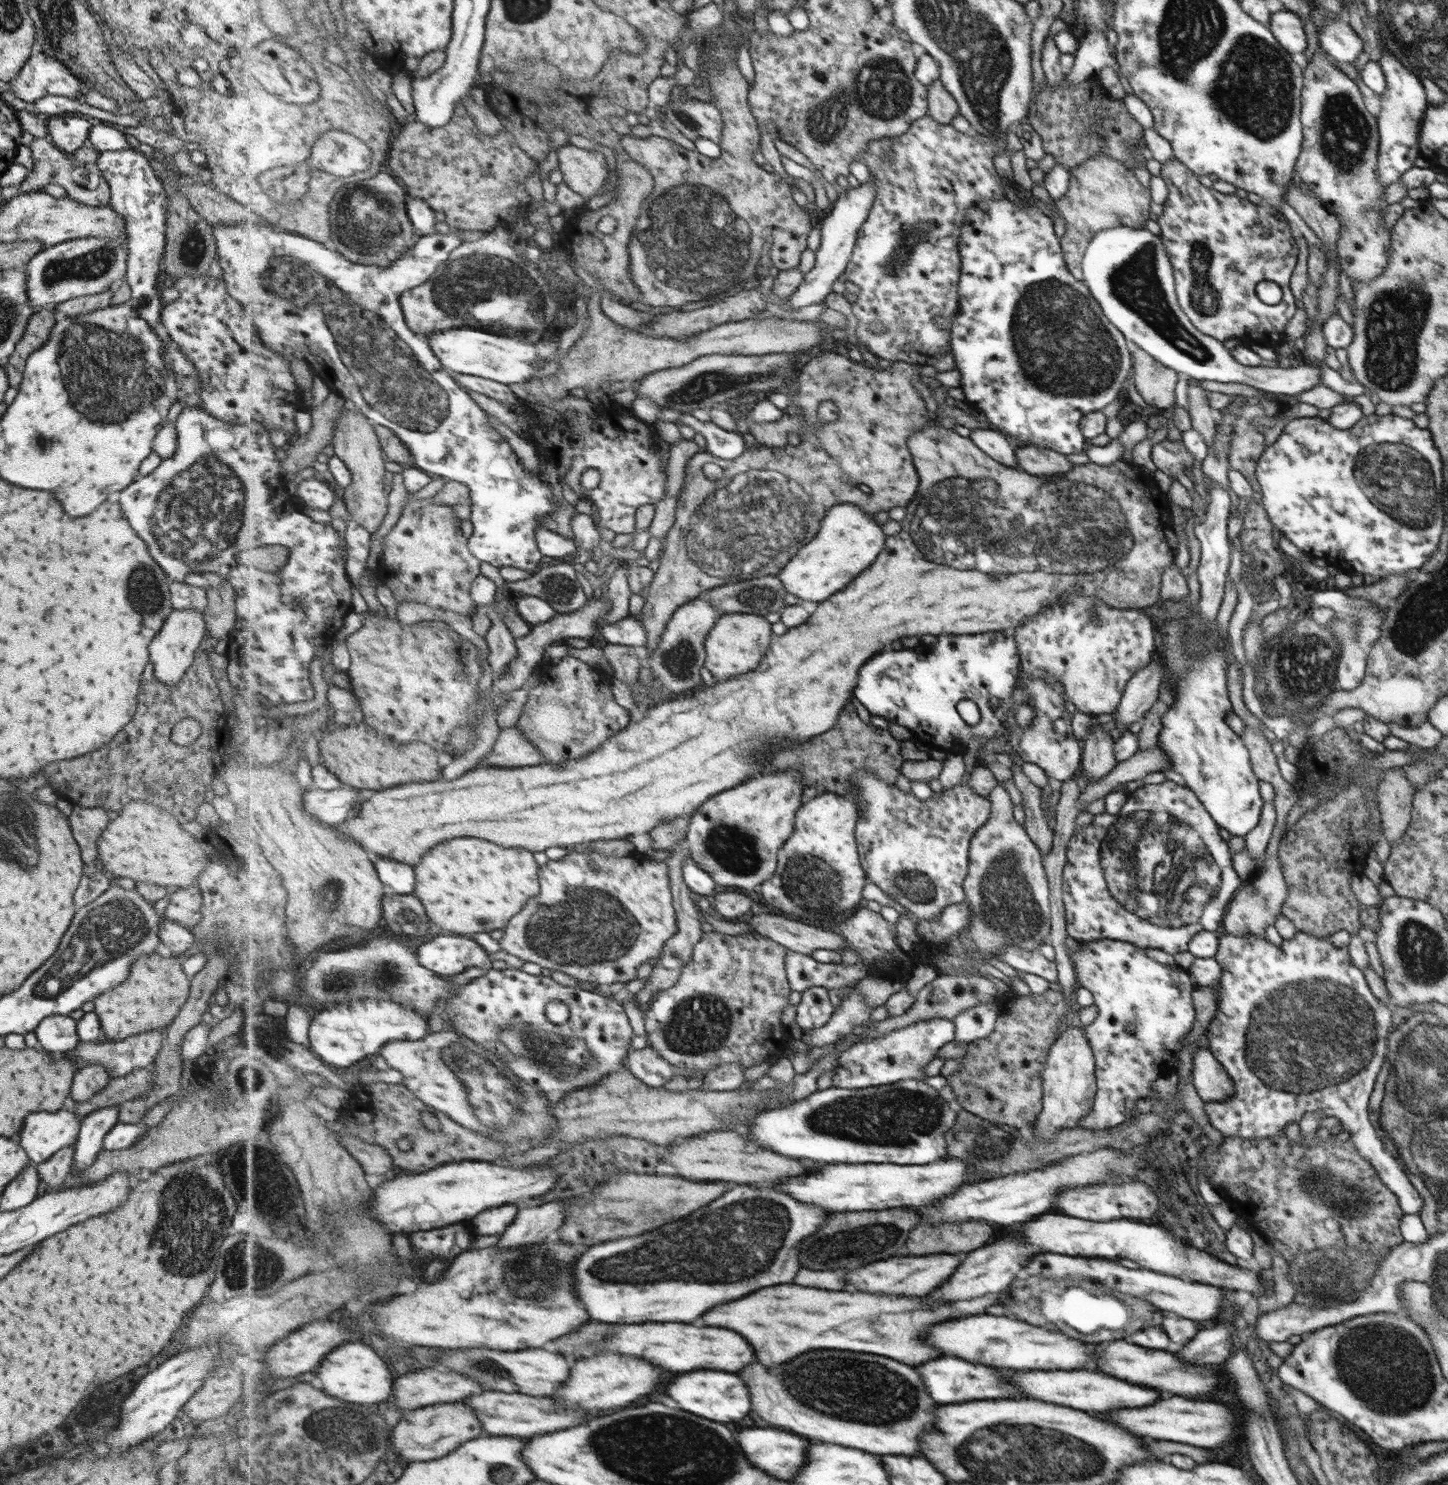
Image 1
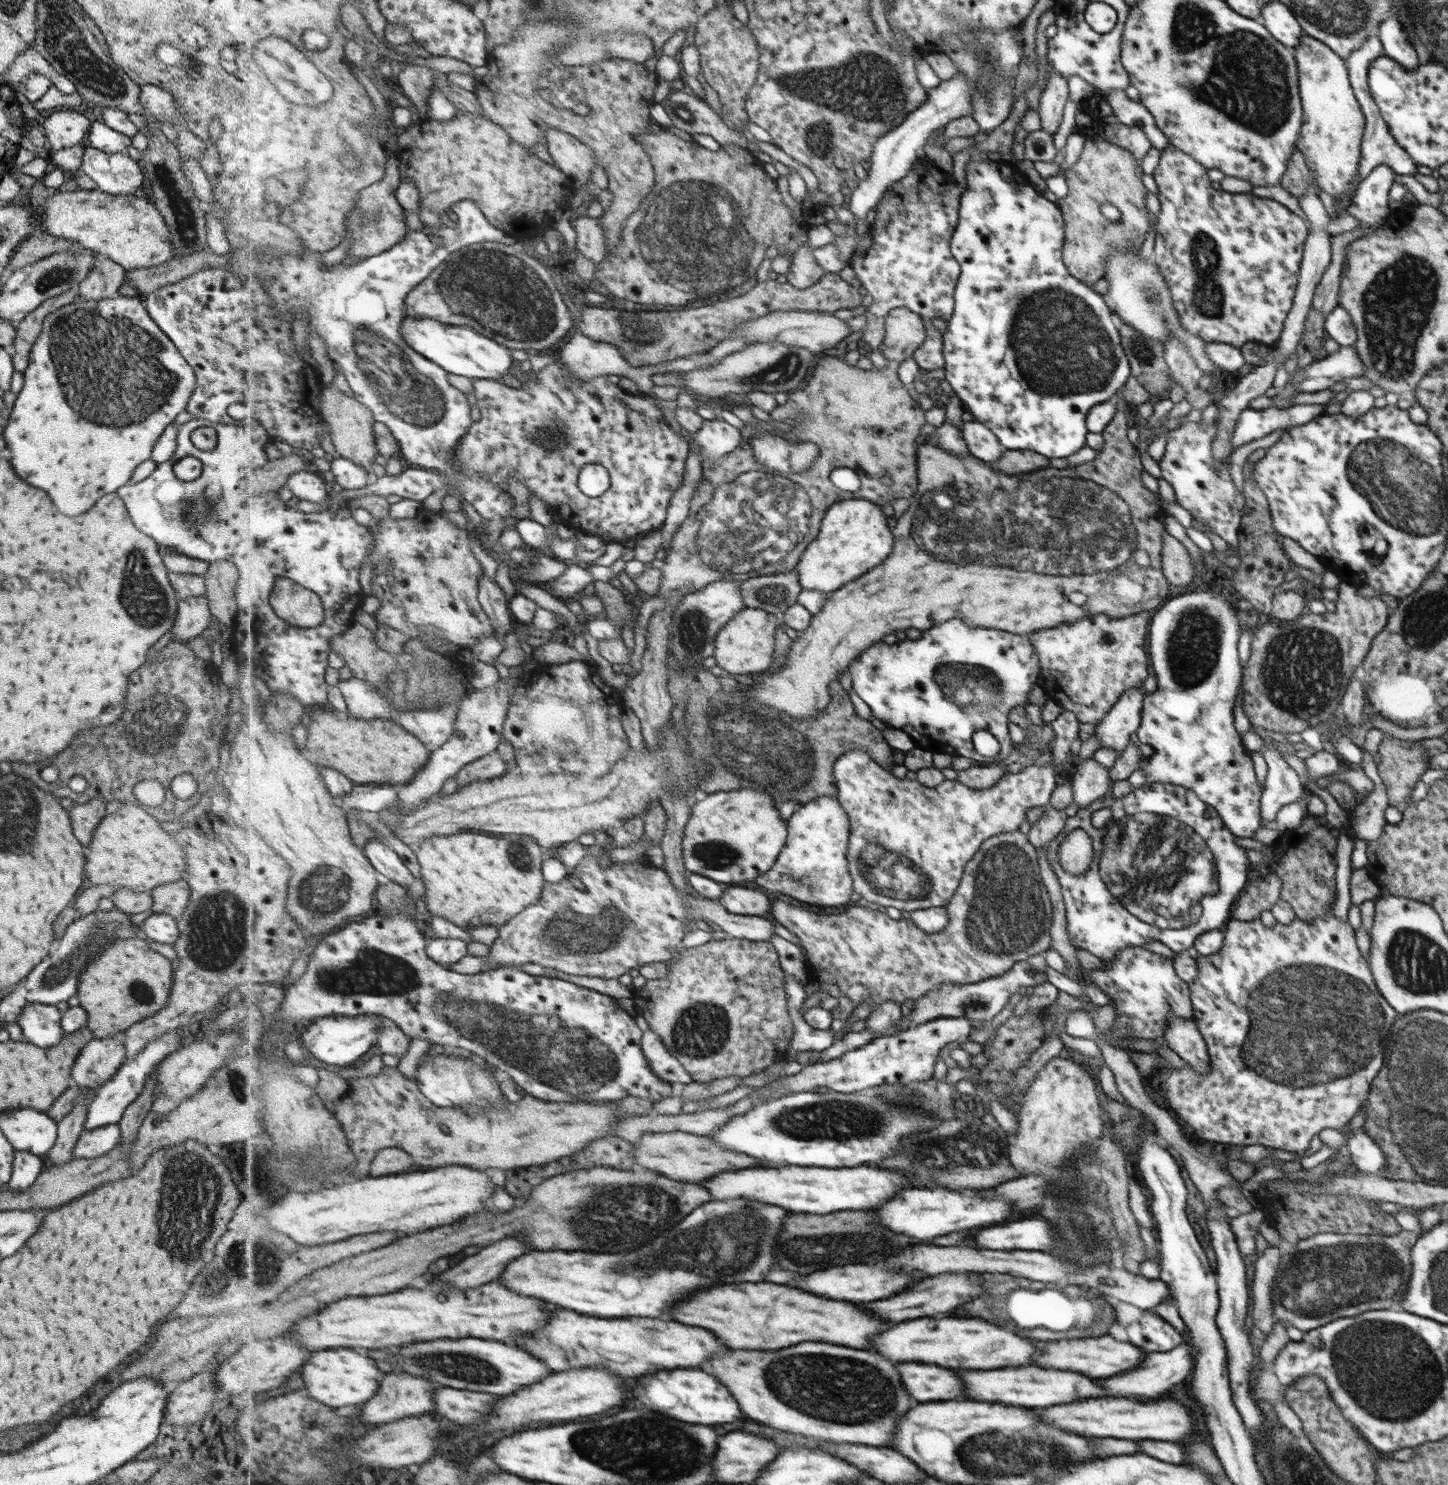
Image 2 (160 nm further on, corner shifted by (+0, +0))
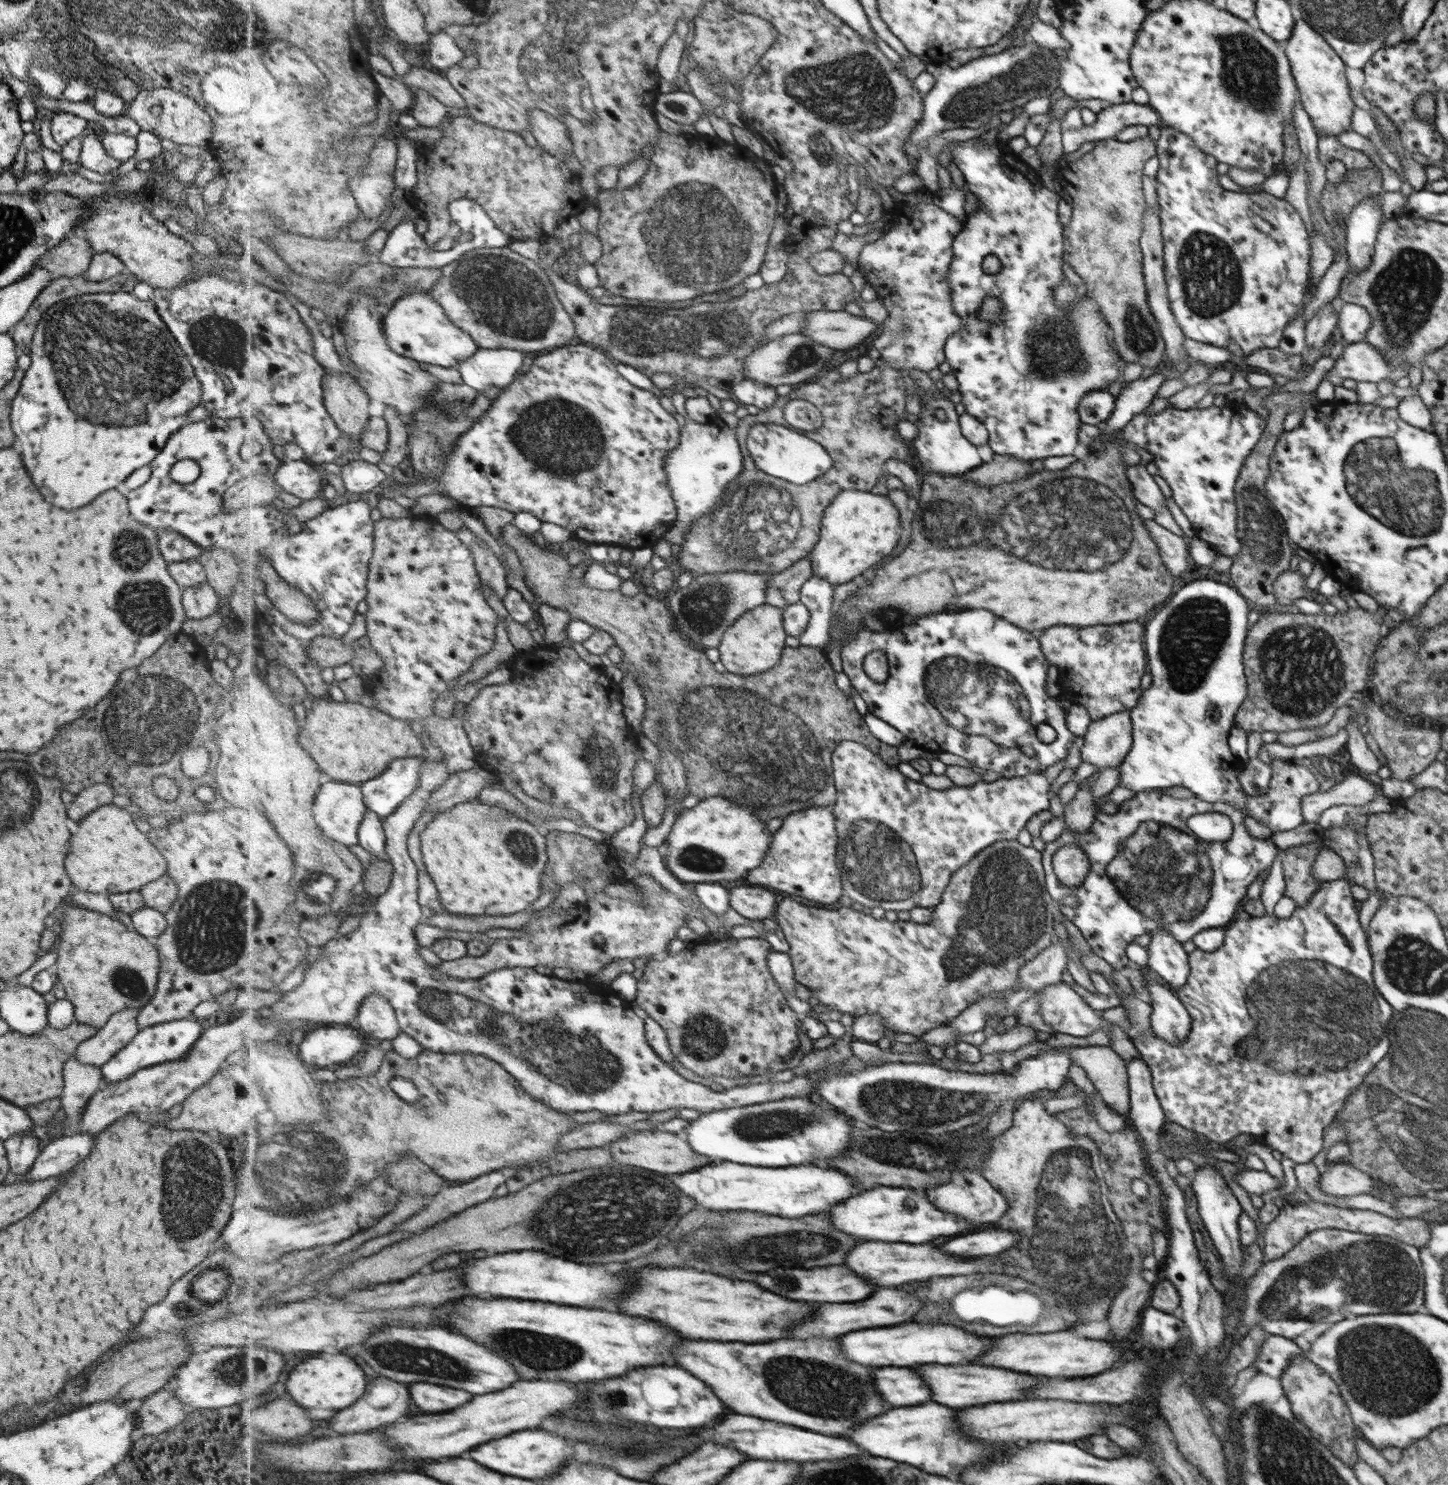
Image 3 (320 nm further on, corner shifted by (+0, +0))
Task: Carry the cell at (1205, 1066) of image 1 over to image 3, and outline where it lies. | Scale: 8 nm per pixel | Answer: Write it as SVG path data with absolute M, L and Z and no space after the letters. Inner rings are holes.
M1146 977L1145 982L1149 982L1153 1032L1160 1038L1166 1039L1171 1045L1178 1044L1188 1036L1192 1026L1187 1008L1171 990L1162 986L1156 979Z

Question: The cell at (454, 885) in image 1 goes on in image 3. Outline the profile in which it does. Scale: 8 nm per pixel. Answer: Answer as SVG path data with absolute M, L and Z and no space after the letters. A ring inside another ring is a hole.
M500 810L500 818L492 816L490 826L472 828L462 824L449 811L440 813L432 821L426 832L422 834L422 851L425 863L437 887L439 888L444 908L449 913L461 916L510 916L519 912L530 911L532 904L544 892L544 874L549 865L549 841L544 834L538 832L536 825L512 816L510 812L504 814ZM507 816L510 822L500 824L500 820Z

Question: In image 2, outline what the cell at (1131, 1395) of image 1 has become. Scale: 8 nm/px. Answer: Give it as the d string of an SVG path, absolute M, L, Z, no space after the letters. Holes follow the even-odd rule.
M1020 1366L1020 1368L1000 1368L1000 1370L966 1370L962 1372L966 1378L966 1400L976 1402L1002 1402L1006 1406L1024 1406L1024 1408L1046 1408L1054 1404L1070 1404L1082 1398L1100 1398L1104 1396L1102 1388L1076 1372L1062 1370L1042 1370L1036 1366Z

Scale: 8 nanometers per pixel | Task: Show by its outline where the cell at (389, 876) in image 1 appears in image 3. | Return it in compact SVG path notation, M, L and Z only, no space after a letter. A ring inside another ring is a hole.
M371 809L365 816L366 820L360 827L361 845L359 848L369 851L374 859L386 859L391 862L390 854L388 854L387 830L383 818Z

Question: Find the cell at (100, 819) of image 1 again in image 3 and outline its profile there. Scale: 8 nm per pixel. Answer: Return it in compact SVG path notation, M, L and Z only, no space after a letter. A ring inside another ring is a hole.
M108 784L90 785L75 797L70 806L67 806L67 816L72 820L82 820L86 812L92 812L98 810L100 806L111 804L114 796L112 786Z

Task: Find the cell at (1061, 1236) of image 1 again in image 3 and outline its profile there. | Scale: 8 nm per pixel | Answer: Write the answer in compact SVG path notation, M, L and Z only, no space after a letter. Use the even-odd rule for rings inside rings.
M991 1226L980 1232L968 1232L964 1238L948 1240L948 1244L938 1246L942 1252L958 1259L976 1259L980 1257L994 1257L1001 1252L1014 1248L1019 1234L1008 1230L996 1230Z

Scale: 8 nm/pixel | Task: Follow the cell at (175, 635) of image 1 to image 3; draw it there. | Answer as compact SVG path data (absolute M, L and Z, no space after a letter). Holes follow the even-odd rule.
M207 582L182 589L182 604L188 619L202 620L217 611L223 610L222 602L220 602L215 588Z

